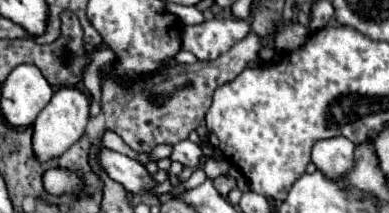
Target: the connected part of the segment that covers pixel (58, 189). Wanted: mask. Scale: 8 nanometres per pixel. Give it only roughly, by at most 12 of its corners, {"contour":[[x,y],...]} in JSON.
{"contour":[[65,169],[45,173],[45,189],[53,195],[81,189],[77,175]]}

